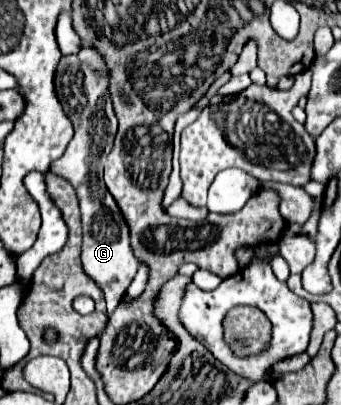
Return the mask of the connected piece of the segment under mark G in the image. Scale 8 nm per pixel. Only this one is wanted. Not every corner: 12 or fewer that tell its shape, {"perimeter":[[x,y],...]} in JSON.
{"perimeter":[[63,56],[75,136],[51,172],[77,190],[81,262],[111,314],[139,260],[103,182],[117,118],[105,58]]}

